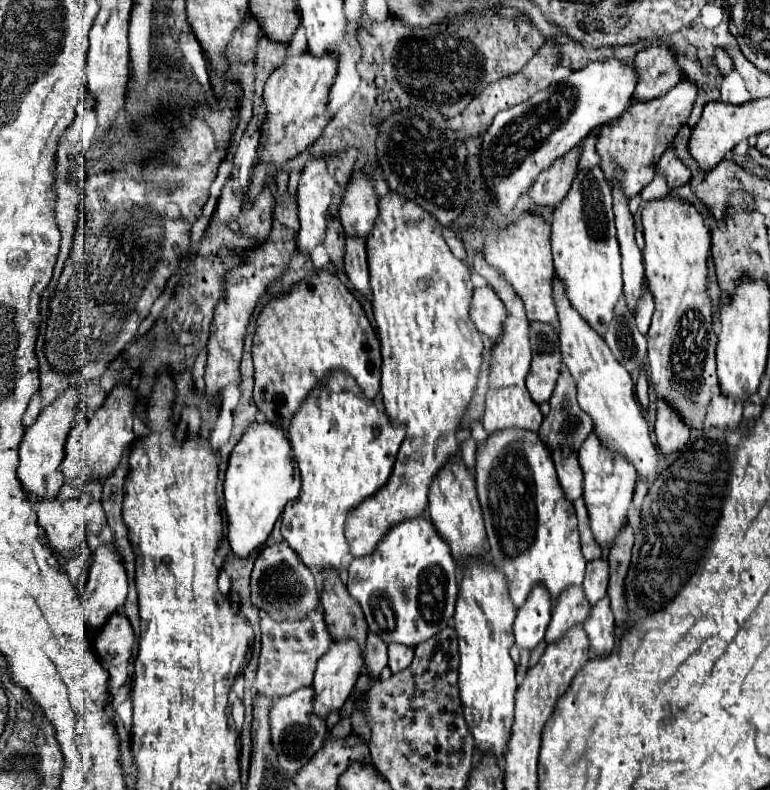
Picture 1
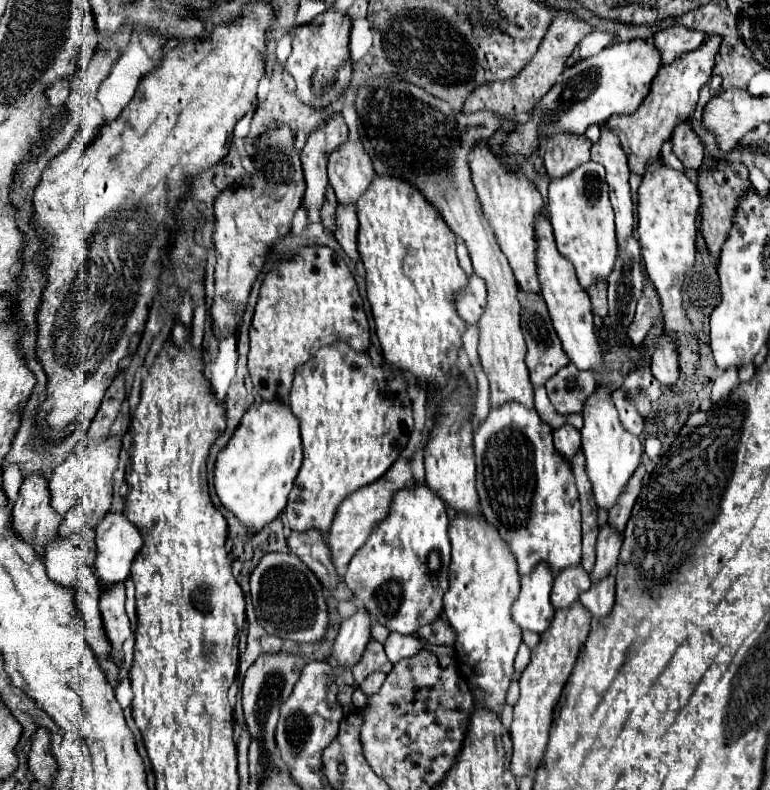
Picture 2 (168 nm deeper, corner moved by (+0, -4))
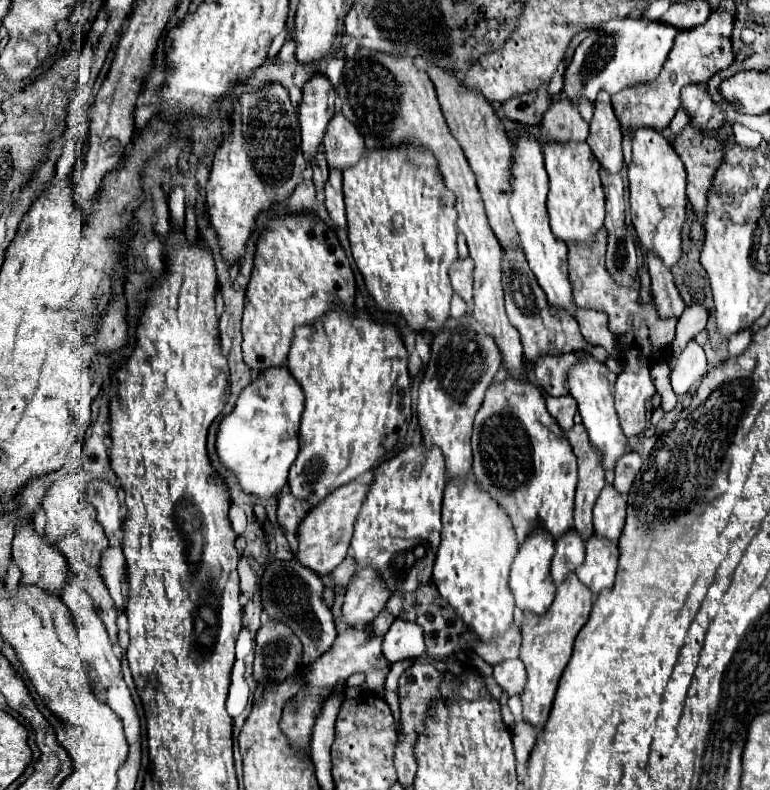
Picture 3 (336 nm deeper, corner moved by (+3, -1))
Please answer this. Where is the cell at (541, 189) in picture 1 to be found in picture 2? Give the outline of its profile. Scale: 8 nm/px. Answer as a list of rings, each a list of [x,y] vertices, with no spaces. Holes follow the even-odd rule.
[[[555,135],[545,145],[543,165],[549,179],[561,179],[591,157],[591,141],[585,135]]]

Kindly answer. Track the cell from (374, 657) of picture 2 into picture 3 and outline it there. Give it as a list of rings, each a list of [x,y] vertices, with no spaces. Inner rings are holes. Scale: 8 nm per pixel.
[[[382,610],[382,612],[376,616],[376,620],[372,620],[372,628],[374,628],[376,634],[384,634],[384,632],[390,628],[392,622],[394,622],[394,616],[392,616],[388,610]]]

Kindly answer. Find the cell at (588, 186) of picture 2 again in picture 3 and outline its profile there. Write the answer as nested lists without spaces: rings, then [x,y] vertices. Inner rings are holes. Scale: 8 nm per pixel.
[[[546,142],[542,144],[546,170],[550,176],[550,192],[548,192],[548,216],[550,228],[554,236],[564,242],[582,240],[590,242],[590,238],[604,226],[604,190],[598,176],[600,162],[590,152],[586,142],[564,144],[564,142]]]

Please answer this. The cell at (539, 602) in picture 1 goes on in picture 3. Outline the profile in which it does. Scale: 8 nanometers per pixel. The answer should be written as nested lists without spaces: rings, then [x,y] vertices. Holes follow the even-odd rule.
[[[536,528],[534,532],[530,532],[530,536],[520,546],[520,550],[514,558],[514,564],[512,564],[512,572],[510,572],[510,588],[516,598],[516,606],[520,610],[544,614],[550,608],[550,604],[554,600],[554,592],[556,592],[556,584],[550,574],[552,556],[554,556],[554,540],[552,540],[550,532],[546,532],[544,528]]]

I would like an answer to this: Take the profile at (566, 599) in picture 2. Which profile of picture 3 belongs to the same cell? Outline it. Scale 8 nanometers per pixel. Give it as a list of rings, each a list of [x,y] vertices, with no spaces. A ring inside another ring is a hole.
[[[570,528],[570,532],[562,534],[556,540],[556,554],[552,558],[554,582],[560,584],[570,572],[578,568],[578,564],[582,564],[582,560],[584,560],[584,540],[576,528]]]

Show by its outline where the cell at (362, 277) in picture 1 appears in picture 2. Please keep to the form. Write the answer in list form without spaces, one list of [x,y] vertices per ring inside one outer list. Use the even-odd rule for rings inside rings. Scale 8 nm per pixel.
[[[337,207],[337,231],[335,239],[343,247],[343,251],[349,255],[349,259],[357,265],[359,263],[359,251],[357,251],[357,209],[353,207]]]

